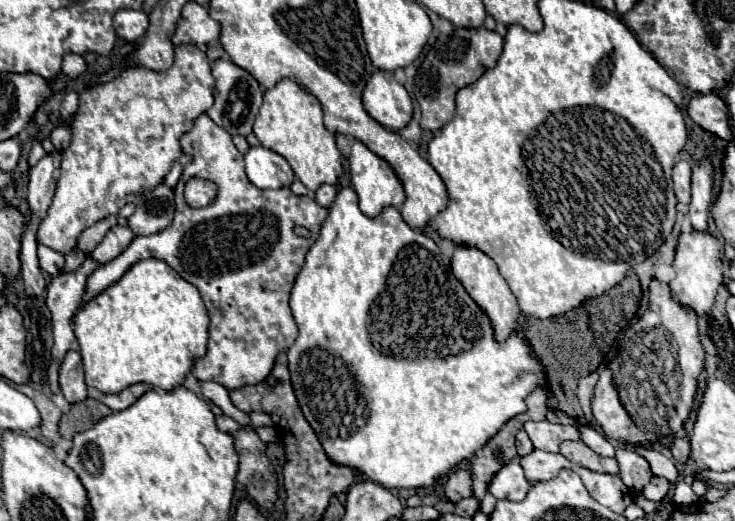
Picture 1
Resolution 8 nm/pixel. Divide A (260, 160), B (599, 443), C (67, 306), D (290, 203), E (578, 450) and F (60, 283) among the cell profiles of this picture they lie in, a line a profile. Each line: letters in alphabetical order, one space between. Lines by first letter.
A
B
C F
D
E

